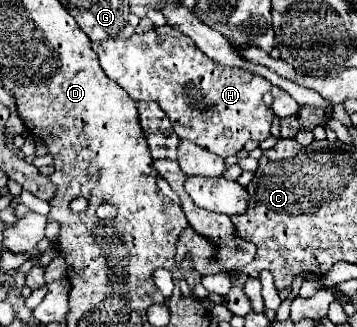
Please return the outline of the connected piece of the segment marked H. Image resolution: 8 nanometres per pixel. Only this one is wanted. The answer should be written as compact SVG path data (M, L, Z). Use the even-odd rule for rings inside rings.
M161 26L145 34L133 34L127 40L103 40L97 54L103 72L111 80L119 82L131 98L135 98L137 102L151 100L161 106L181 140L189 140L221 158L227 158L231 154L237 154L247 140L265 140L269 136L273 110L263 104L263 94L271 90L271 84L251 72L215 64L215 60L207 58L187 34L179 32L173 26Z

